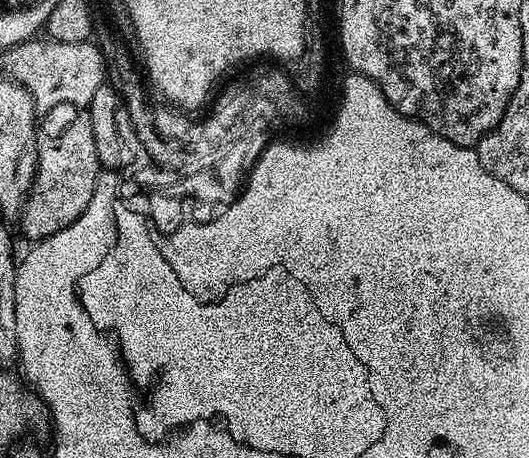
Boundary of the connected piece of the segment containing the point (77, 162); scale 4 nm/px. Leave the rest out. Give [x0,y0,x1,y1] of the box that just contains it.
[19,106,103,240]

